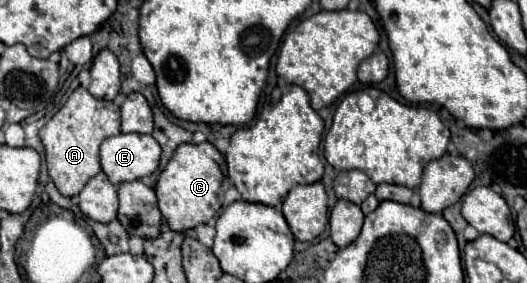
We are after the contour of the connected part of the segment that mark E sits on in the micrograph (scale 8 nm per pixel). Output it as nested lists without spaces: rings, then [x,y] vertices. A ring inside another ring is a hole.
[[[120,133],[108,137],[100,147],[102,171],[114,185],[136,181],[158,169],[160,153],[162,149],[152,135]]]

